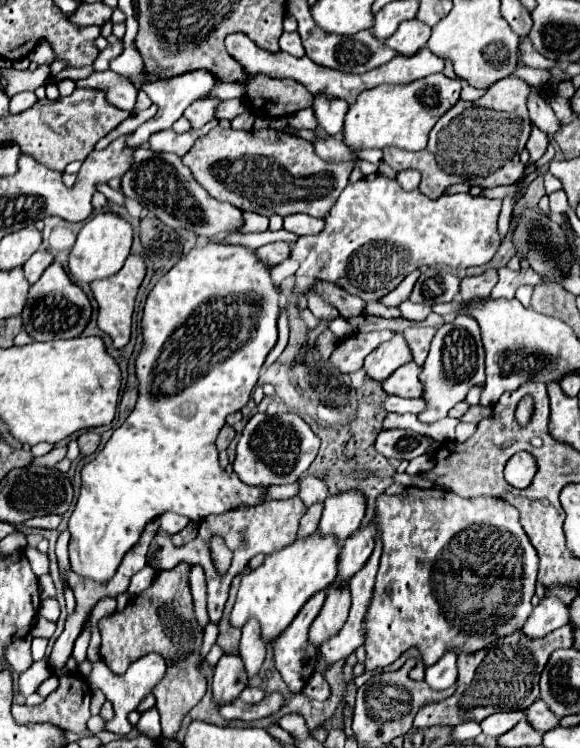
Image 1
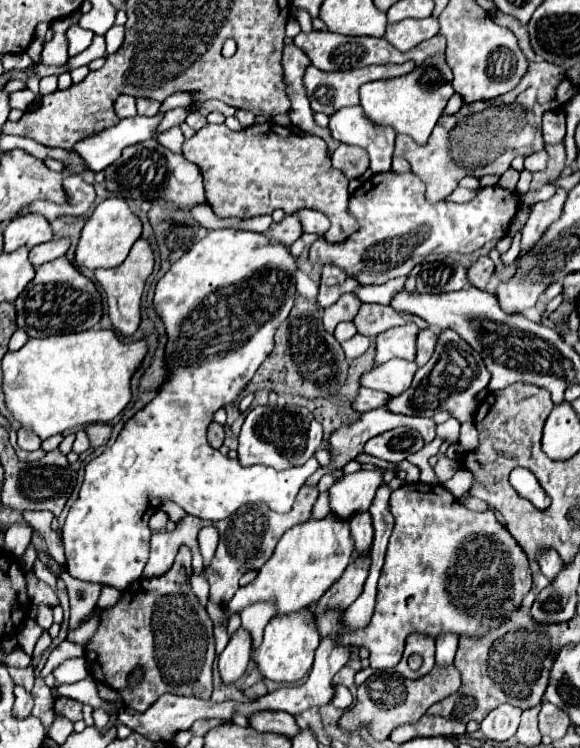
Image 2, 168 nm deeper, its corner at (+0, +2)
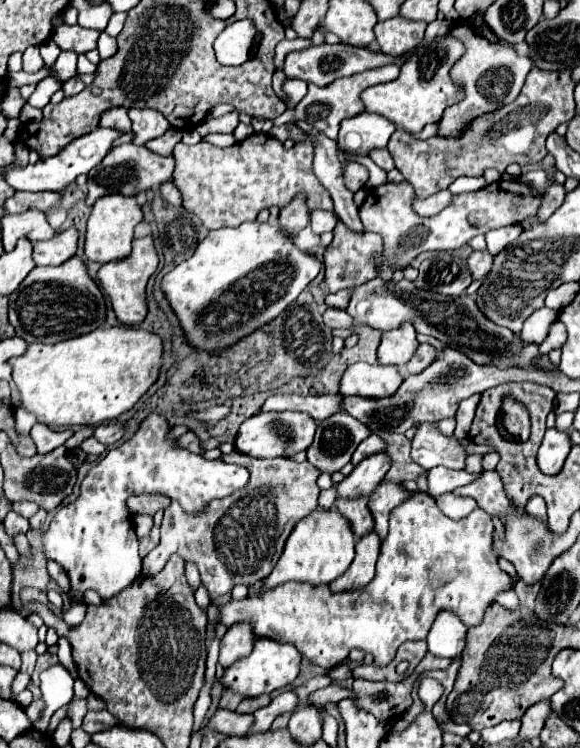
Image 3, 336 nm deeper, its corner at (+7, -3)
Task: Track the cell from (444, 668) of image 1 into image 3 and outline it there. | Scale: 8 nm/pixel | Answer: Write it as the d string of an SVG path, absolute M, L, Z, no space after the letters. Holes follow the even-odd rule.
M443 611L437 615L429 635L427 635L427 645L429 651L437 657L459 657L463 647L465 647L465 633L467 627L457 619L457 615Z

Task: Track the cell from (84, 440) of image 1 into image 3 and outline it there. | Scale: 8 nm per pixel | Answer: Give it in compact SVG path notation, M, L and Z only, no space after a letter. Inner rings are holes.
M101 423L99 427L95 427L93 437L103 445L111 445L123 437L123 425L121 423Z

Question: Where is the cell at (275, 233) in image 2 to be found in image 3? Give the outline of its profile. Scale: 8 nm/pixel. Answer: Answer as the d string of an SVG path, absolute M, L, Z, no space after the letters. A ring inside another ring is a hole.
M297 195L297 199L293 199L293 203L289 203L289 207L281 209L279 225L281 225L283 233L289 237L295 237L301 229L305 229L309 225L309 209L305 205L303 195Z

